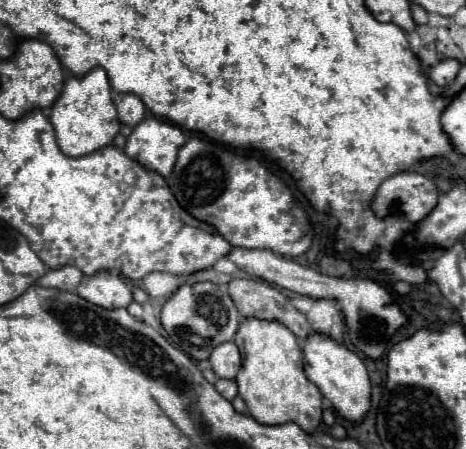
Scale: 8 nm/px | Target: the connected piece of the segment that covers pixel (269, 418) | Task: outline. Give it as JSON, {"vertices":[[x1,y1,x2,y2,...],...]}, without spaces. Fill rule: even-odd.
{"vertices":[[244,319,234,343,242,353,242,369,236,377,238,395,248,405,248,413,262,425,292,421,306,433,314,433,322,423,322,393,304,373,304,353,298,337,280,323]]}

